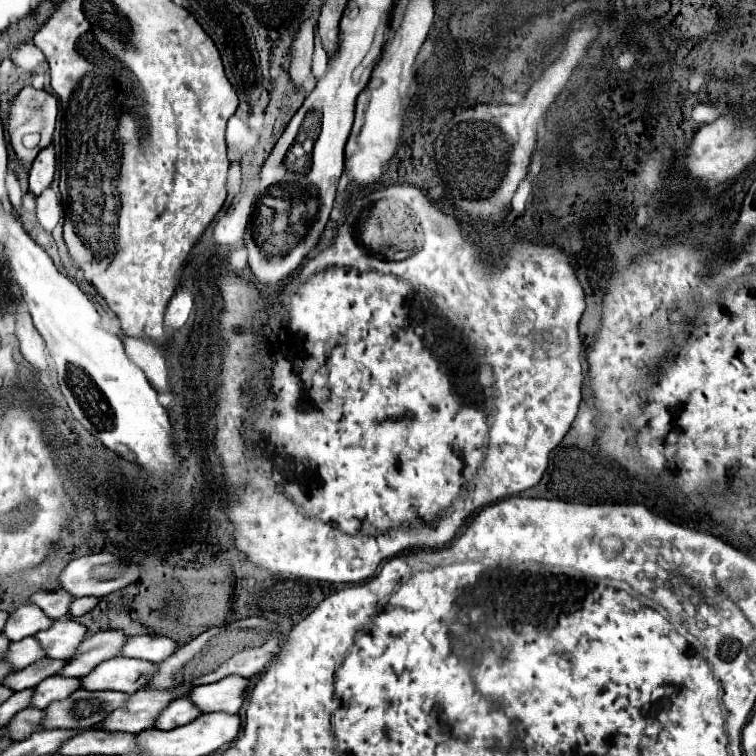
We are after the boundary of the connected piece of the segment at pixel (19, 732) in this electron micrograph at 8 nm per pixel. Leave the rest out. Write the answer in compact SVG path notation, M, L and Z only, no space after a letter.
M29 707L29 709L25 709L25 711L19 711L19 713L11 719L11 723L7 725L13 741L23 741L23 739L27 739L29 735L33 735L35 731L39 731L39 719L43 719L43 711L41 711L41 709Z

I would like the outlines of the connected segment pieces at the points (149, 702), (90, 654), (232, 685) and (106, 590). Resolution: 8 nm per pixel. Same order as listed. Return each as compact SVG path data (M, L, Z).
M141 689L127 701L125 707L113 711L105 721L105 731L127 731L127 733L139 733L145 729L155 727L155 719L167 707L171 701L175 701L175 695L171 691L151 691Z
M119 629L101 631L101 633L95 633L95 635L87 637L79 645L79 651L75 653L75 657L67 661L61 675L65 675L65 677L89 675L99 663L103 663L103 661L107 661L111 657L117 657L119 647L123 643L127 643L127 639L129 637Z
M229 675L217 683L195 687L195 691L191 691L189 699L203 713L213 713L213 711L237 713L245 701L249 685L251 685L249 679L239 677L239 675Z
M93 553L73 559L59 575L59 583L75 597L105 597L133 583L137 577L129 577L129 569L117 563L117 555Z

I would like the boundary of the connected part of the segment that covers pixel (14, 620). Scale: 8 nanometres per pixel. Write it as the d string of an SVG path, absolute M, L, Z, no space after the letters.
M27 603L9 615L9 621L7 621L3 633L11 641L21 641L25 637L31 637L31 635L51 627L51 623L55 623L55 619L43 615L43 611L39 607L35 607L33 603Z

